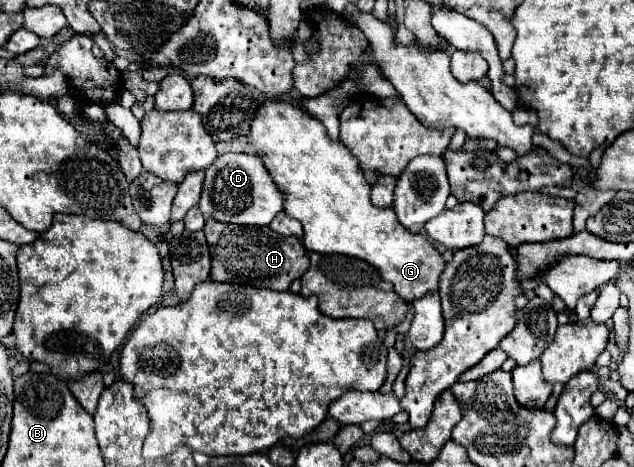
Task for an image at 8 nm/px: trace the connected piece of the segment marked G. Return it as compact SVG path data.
M267 100L253 118L249 142L253 152L263 160L265 168L273 176L275 184L279 184L279 188L283 190L285 212L303 224L303 246L307 250L319 254L345 254L375 266L381 272L383 280L391 282L395 286L395 292L405 302L413 302L419 296L437 292L439 276L445 268L445 260L441 258L437 248L429 244L425 236L407 232L399 224L399 220L395 220L395 212L391 208L377 208L371 204L371 186L367 184L359 168L359 160L355 160L355 156L345 144L331 140L325 126L317 118L313 118L303 108L293 106L291 102Z

